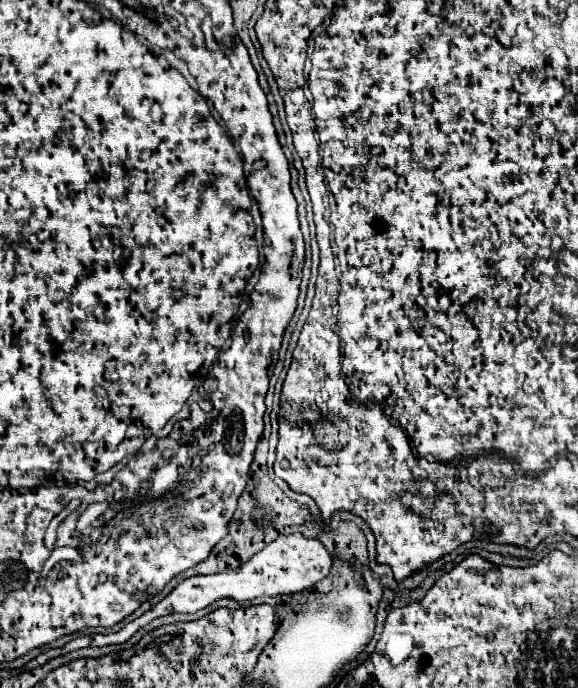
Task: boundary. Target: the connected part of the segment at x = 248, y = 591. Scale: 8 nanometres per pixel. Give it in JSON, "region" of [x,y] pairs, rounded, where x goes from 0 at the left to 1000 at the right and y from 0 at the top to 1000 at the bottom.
{"region":[[[500,776],[483,779],[469,791],[462,791],[452,802],[445,802],[431,817],[417,820],[410,828],[393,828],[365,837],[330,837],[306,849],[279,875],[272,875],[261,887],[254,887],[247,895],[234,898],[220,907],[220,930],[251,907],[258,907],[265,898],[296,892],[296,890],[341,890],[362,878],[369,878],[379,869],[407,869],[410,875],[438,872],[448,866],[479,866],[479,863],[510,863],[521,860],[555,840],[569,834],[573,826],[573,808],[566,805],[562,794],[552,785],[528,782],[524,776]]]}

